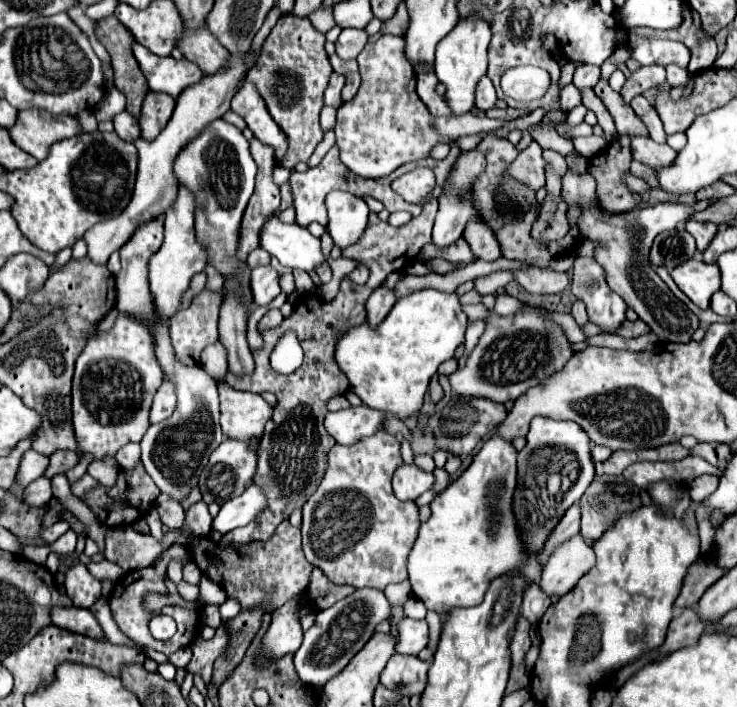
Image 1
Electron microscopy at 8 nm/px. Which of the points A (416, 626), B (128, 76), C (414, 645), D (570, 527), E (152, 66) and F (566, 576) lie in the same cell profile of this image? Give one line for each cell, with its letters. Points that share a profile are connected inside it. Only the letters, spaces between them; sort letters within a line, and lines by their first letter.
A C
B
D
E
F

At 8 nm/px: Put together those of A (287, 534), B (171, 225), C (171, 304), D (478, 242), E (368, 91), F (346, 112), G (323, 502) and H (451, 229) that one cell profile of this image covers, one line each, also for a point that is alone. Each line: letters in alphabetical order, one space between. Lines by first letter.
A
B C
D
E F
G
H

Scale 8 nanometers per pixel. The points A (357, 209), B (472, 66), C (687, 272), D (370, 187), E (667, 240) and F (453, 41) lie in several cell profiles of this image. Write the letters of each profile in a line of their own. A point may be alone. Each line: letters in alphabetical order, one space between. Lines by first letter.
A
B F
C
D
E

